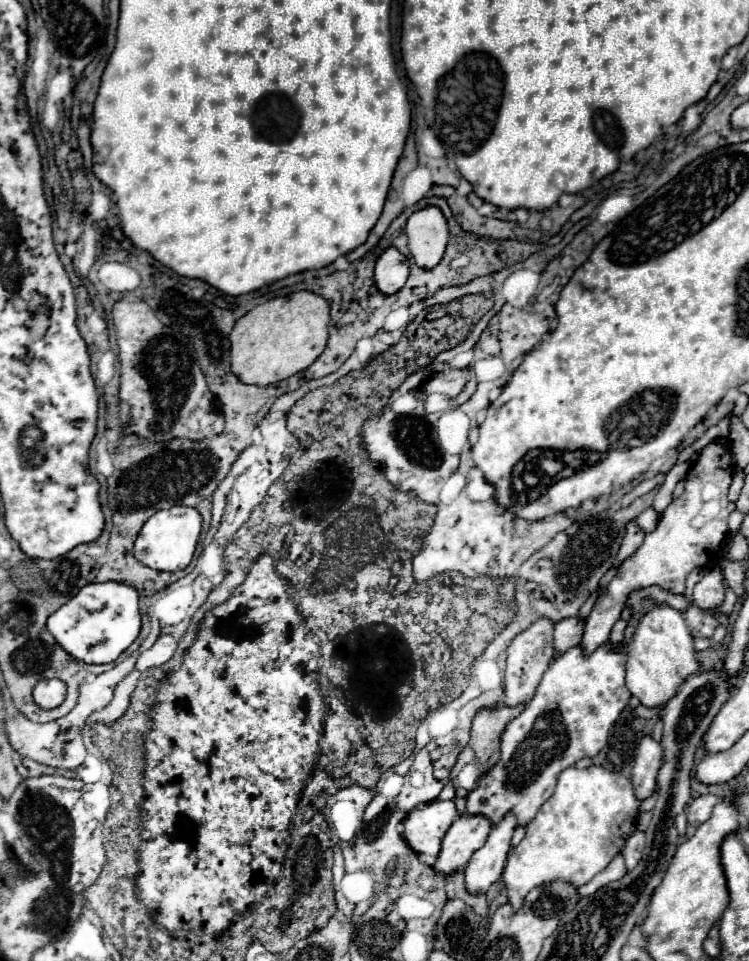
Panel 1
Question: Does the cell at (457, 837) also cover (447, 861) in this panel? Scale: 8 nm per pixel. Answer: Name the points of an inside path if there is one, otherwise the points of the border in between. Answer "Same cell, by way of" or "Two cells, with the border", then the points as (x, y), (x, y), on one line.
Same cell, by way of (457, 844), (448, 859)

